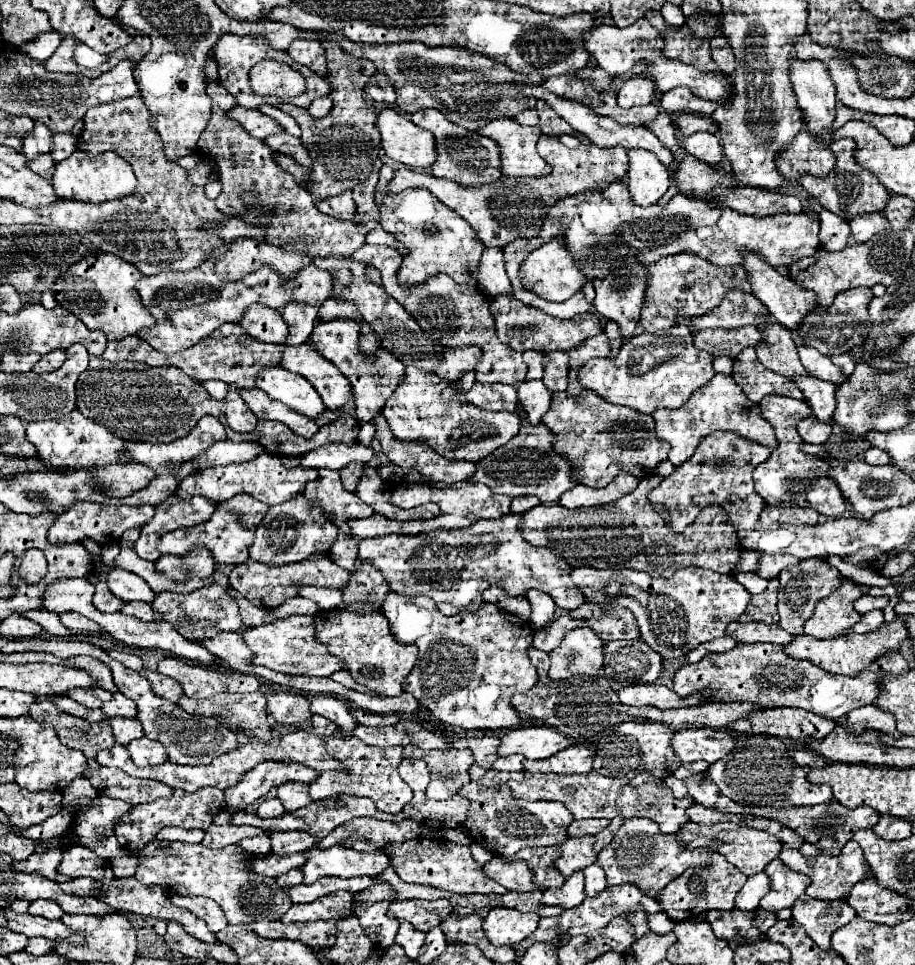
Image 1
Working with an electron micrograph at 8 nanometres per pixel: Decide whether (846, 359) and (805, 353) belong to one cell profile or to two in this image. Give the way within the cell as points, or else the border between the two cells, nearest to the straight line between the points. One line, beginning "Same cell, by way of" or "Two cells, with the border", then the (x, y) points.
Two cells, with the border (830, 356), (832, 363), (839, 367), (840, 372), (843, 372), (844, 376), (847, 377)

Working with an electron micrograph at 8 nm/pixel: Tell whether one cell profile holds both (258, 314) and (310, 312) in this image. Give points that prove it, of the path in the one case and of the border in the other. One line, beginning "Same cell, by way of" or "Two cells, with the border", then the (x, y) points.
Two cells, with the border (280, 310), (281, 315), (285, 320), (285, 323), (287, 323), (288, 325), (290, 333), (289, 338), (287, 339), (287, 341), (285, 341), (284, 346)

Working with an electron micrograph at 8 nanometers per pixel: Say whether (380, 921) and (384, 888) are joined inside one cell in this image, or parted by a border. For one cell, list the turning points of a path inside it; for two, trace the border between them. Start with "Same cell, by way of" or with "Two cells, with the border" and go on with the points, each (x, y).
Two cells, with the border (354, 906), (357, 906), (358, 904), (380, 903), (382, 902), (382, 900), (388, 901), (390, 904)

